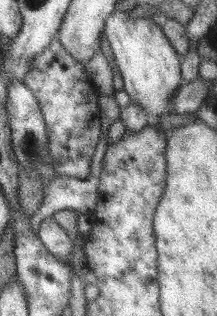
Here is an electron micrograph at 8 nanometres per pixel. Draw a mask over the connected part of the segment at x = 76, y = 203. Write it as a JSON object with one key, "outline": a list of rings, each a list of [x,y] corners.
{"outline":[[[100,133],[94,153],[89,163],[90,172],[85,179],[69,176],[56,176],[44,189],[44,197],[39,207],[29,219],[29,226],[36,233],[40,223],[51,218],[56,211],[70,209],[78,213],[91,213],[96,206],[97,185],[102,167],[102,158],[109,141],[108,134]]]}

